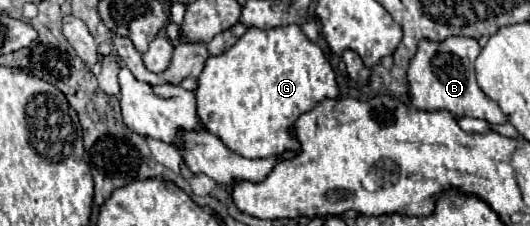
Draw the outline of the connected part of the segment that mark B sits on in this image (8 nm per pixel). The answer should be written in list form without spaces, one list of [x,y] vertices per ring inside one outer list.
[[[449,37],[441,43],[421,41],[417,55],[411,59],[407,71],[413,105],[423,111],[447,109],[459,117],[479,117],[485,119],[489,125],[507,123],[507,115],[493,101],[489,101],[477,85],[475,59],[479,57],[479,53],[481,49],[477,41],[469,37]]]

